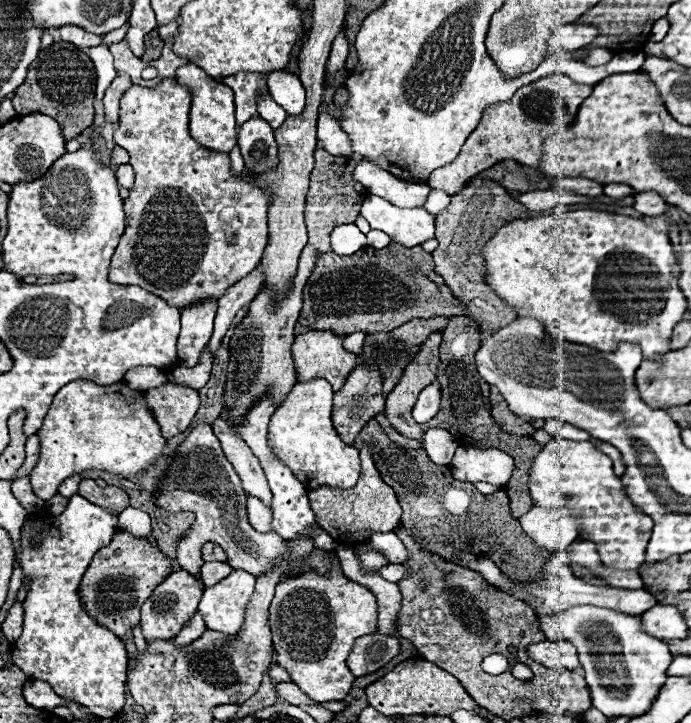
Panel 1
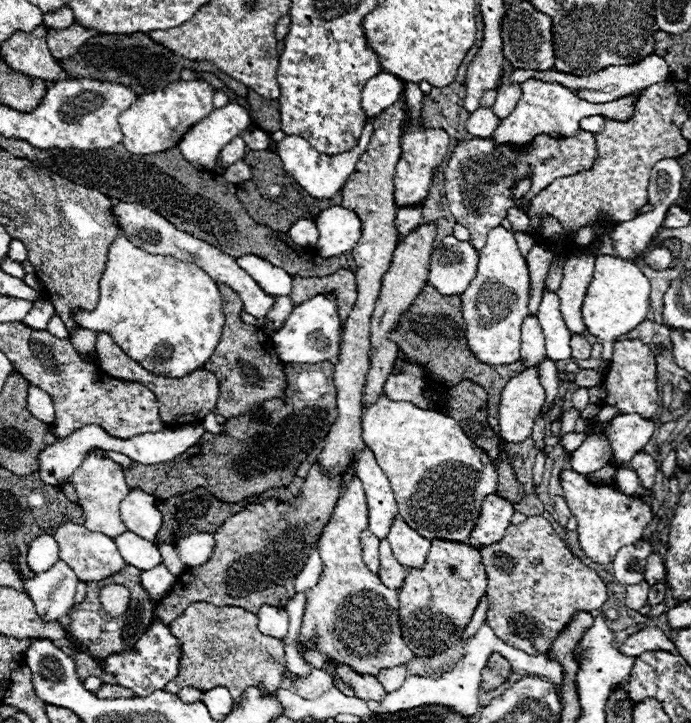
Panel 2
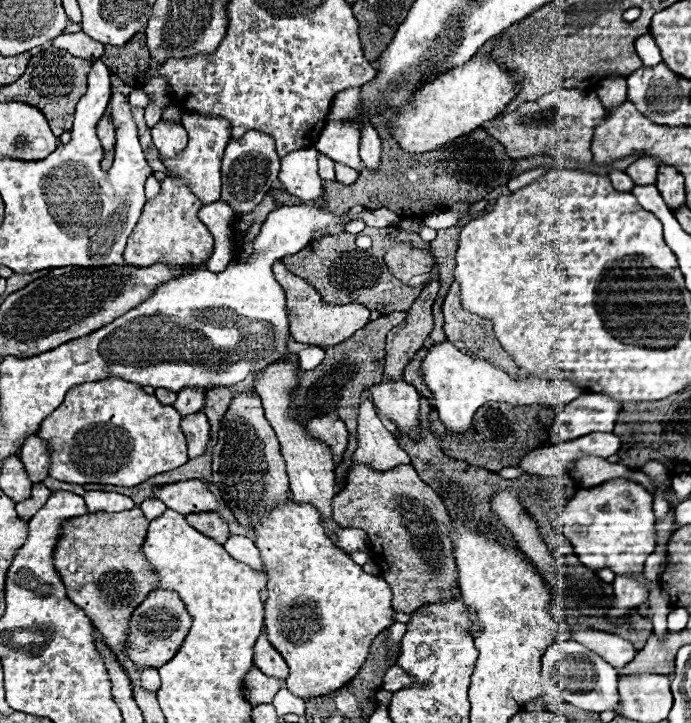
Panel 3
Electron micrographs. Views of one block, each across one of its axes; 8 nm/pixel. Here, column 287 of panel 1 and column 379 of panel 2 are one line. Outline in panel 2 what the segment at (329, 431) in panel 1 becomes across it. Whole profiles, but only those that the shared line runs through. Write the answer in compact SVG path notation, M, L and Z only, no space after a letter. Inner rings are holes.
M382 394L378 402L368 406L362 414L362 440L366 446L370 446L370 450L374 450L378 464L382 466L384 474L390 480L398 514L412 530L418 530L418 534L422 534L428 540L434 538L454 540L454 542L468 540L480 516L482 500L486 498L486 494L496 492L498 472L492 460L486 456L486 452L482 452L464 434L464 430L458 426L454 418L444 416L440 412L416 408L410 402L392 402Z

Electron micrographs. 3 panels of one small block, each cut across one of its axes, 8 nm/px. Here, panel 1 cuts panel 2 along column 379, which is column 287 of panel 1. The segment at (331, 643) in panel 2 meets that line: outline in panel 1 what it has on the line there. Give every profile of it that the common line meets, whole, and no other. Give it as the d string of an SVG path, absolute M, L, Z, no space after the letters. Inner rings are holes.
M332 554L328 574L312 568L296 578L278 582L268 624L276 662L290 674L292 682L316 702L342 700L354 682L346 660L356 638L378 630L378 602L364 584L352 582L342 574L340 560Z

